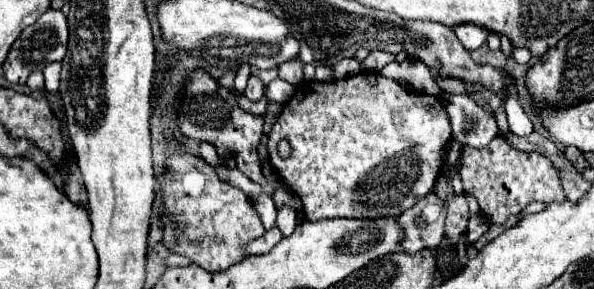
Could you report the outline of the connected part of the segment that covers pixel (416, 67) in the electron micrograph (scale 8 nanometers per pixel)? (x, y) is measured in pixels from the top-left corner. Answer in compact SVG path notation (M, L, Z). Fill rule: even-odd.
M407 58L403 62L395 62L395 64L387 64L381 70L381 76L385 78L393 78L393 80L407 80L409 84L415 86L415 90L425 92L425 94L433 94L439 96L441 90L435 84L435 80L429 74L429 68L421 62L421 60L413 60Z

